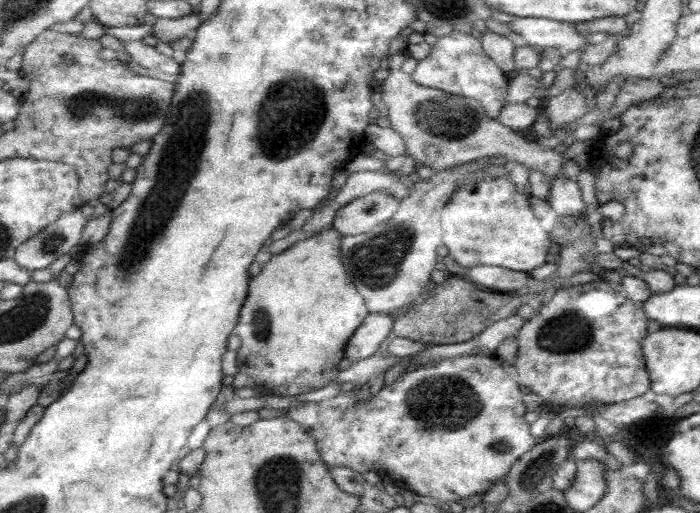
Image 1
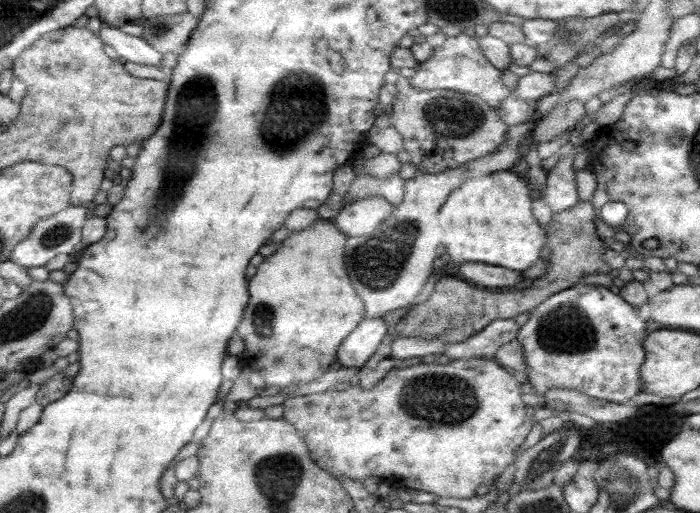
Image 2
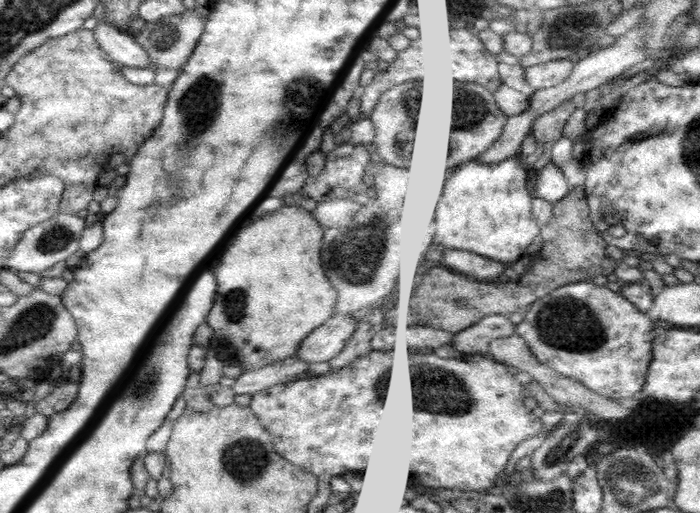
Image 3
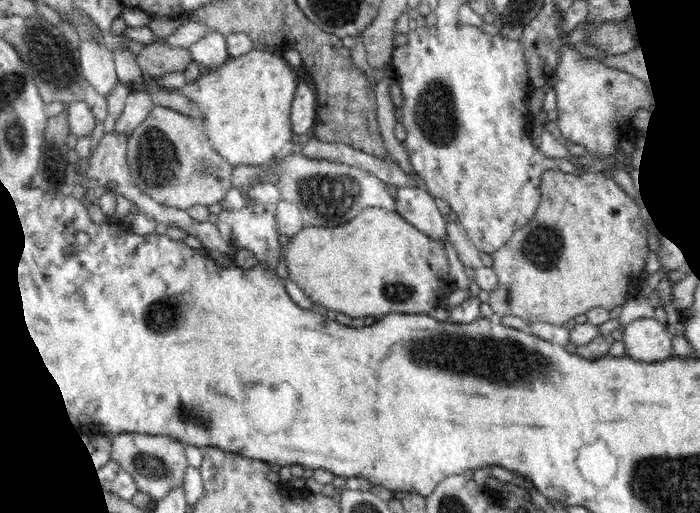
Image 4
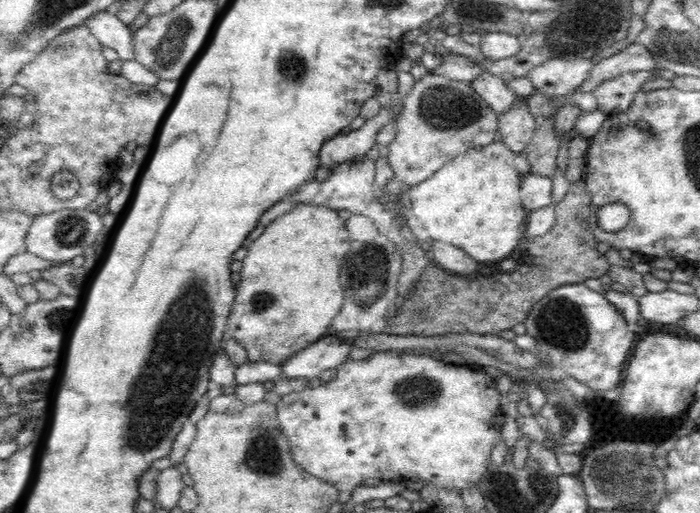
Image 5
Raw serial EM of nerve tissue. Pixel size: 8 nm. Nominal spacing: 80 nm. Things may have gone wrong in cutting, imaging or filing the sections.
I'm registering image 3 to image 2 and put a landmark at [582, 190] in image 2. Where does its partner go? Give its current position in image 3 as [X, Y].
[577, 183]

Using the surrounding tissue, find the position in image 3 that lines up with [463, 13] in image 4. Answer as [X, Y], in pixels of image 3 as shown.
[528, 443]

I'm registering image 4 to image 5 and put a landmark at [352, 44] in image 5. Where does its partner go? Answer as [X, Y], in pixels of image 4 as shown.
[117, 263]

